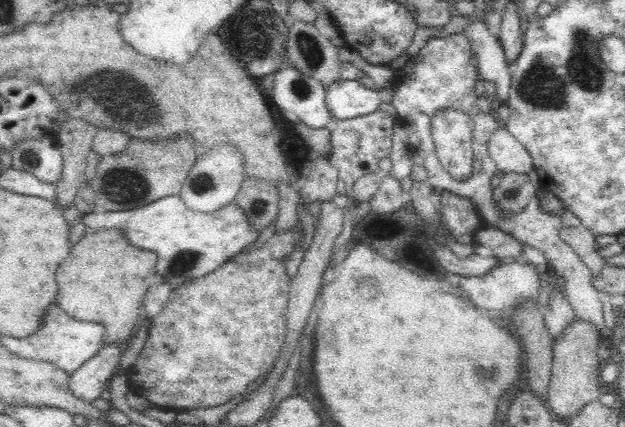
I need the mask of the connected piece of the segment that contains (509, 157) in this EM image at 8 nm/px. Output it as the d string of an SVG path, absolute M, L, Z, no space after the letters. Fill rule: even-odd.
M504 126L491 134L489 155L500 172L528 173L533 169L531 154Z

